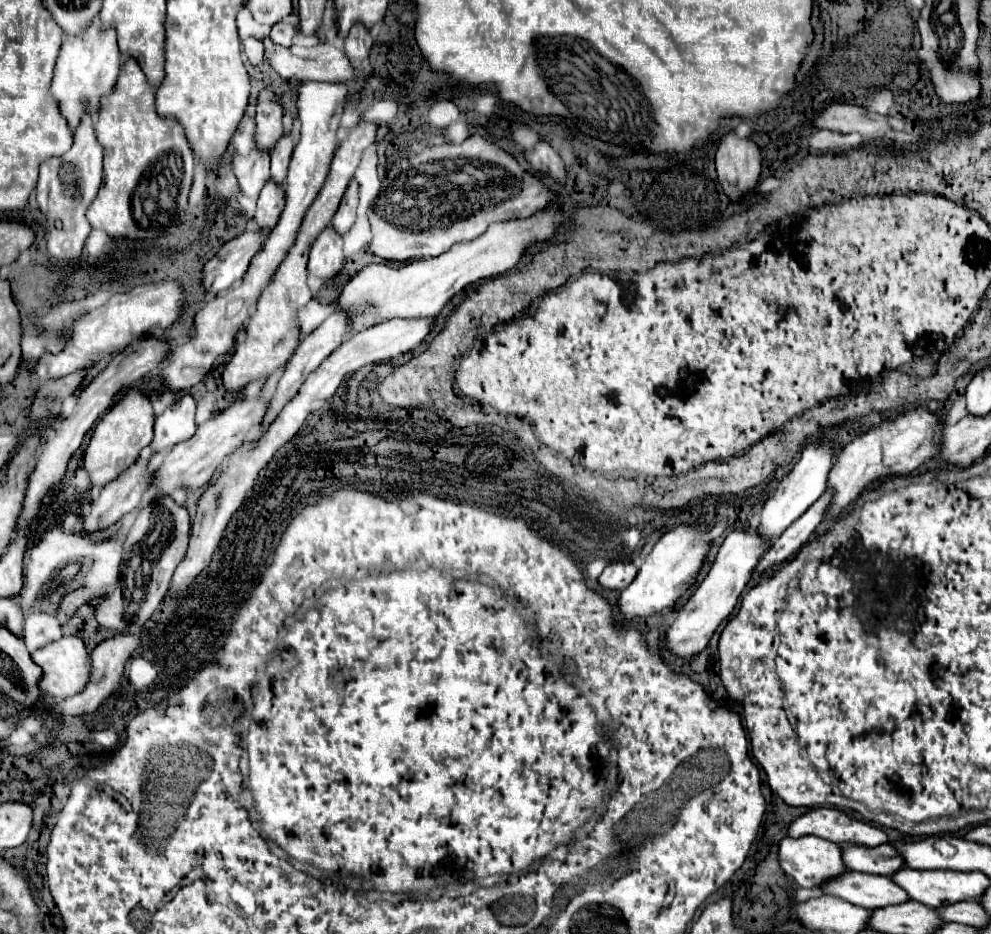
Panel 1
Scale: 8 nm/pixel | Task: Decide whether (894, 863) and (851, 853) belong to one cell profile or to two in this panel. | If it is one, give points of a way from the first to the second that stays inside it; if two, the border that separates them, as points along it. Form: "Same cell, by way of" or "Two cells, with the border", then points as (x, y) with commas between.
Same cell, by way of (876, 869)

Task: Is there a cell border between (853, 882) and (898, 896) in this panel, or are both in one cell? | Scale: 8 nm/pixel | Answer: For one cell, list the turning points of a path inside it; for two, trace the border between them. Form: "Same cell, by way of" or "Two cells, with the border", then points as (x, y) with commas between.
Same cell, by way of (866, 884)

